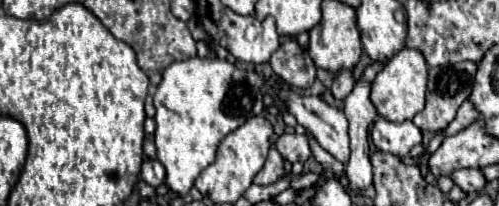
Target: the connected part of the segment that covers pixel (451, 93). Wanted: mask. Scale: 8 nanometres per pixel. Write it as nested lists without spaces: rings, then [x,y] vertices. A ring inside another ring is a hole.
[[[461,61],[447,67],[429,67],[429,85],[427,85],[427,105],[421,113],[413,117],[413,123],[421,131],[443,131],[453,117],[457,115],[459,105],[469,97],[473,91],[473,77],[477,73],[479,65],[473,61]]]

